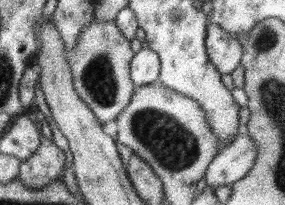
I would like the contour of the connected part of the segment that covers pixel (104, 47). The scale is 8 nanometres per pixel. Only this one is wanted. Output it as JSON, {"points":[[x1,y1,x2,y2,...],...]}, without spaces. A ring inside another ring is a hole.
{"points":[[92,19,82,27,78,43,74,45,74,55,67,58,76,94,102,125,115,120,132,98,135,86,130,78,130,63,135,52,130,48,130,42,114,20]]}

